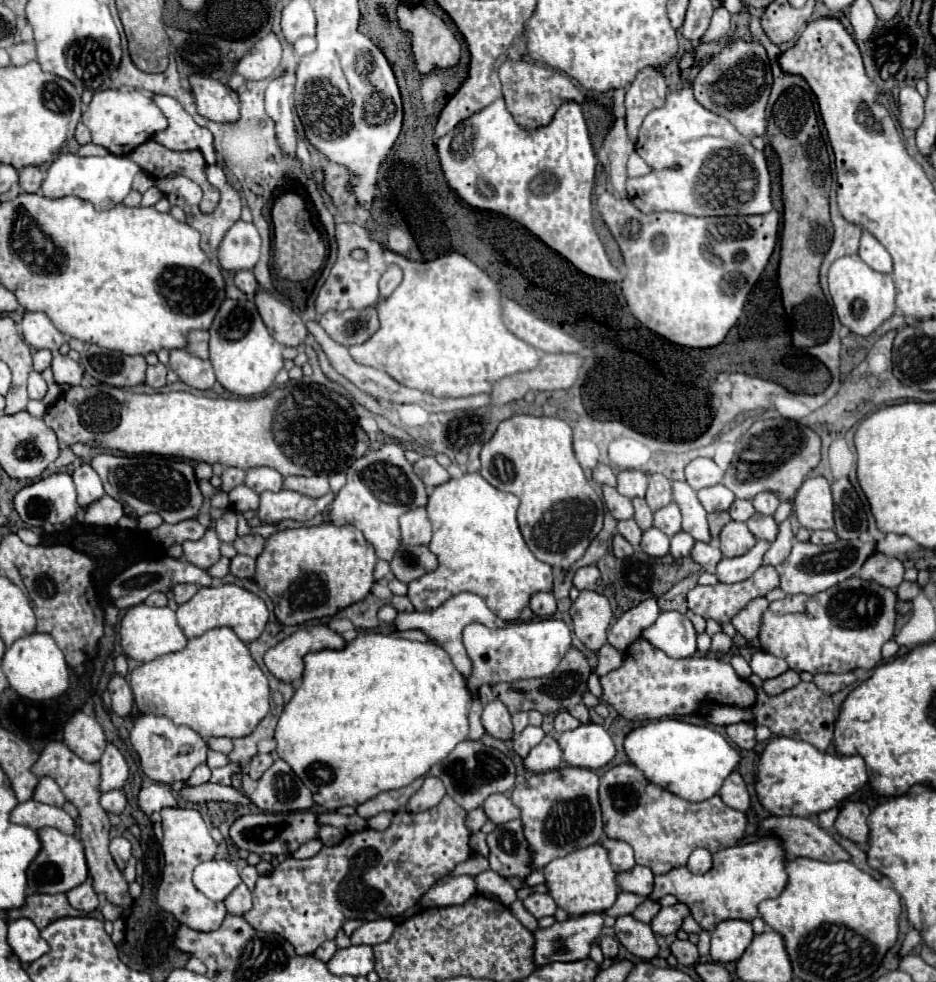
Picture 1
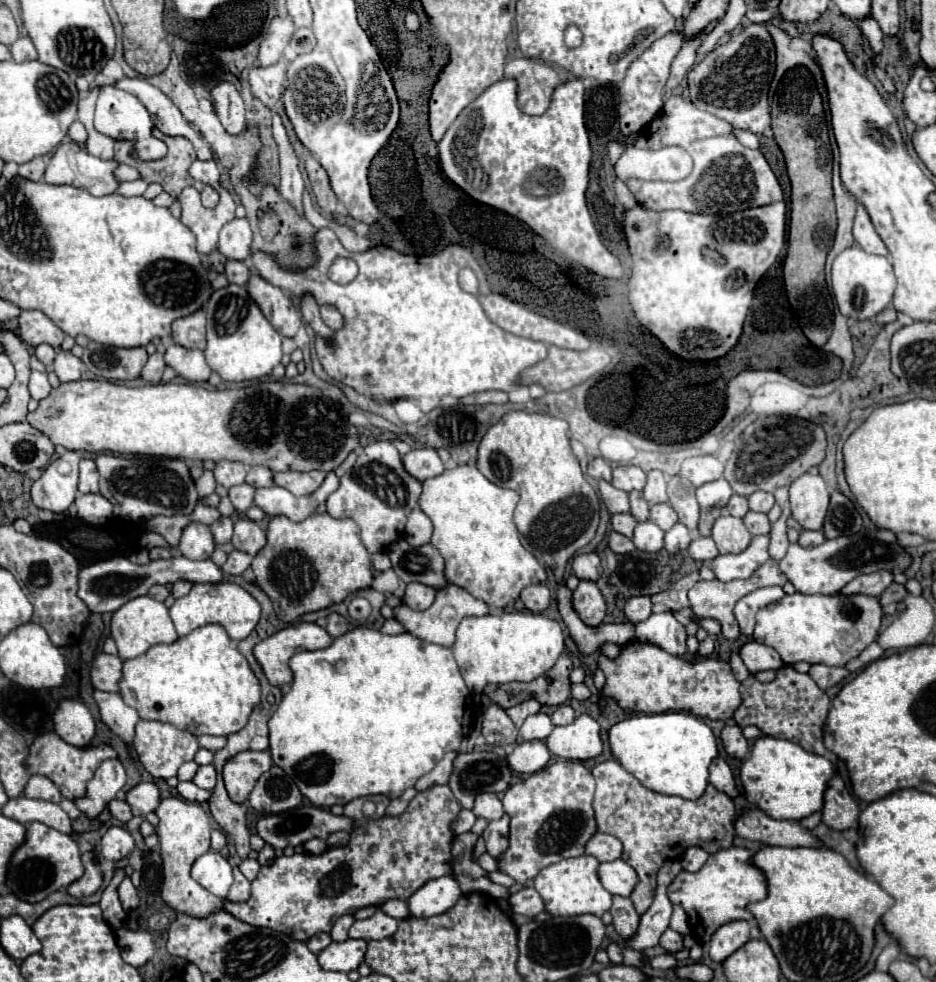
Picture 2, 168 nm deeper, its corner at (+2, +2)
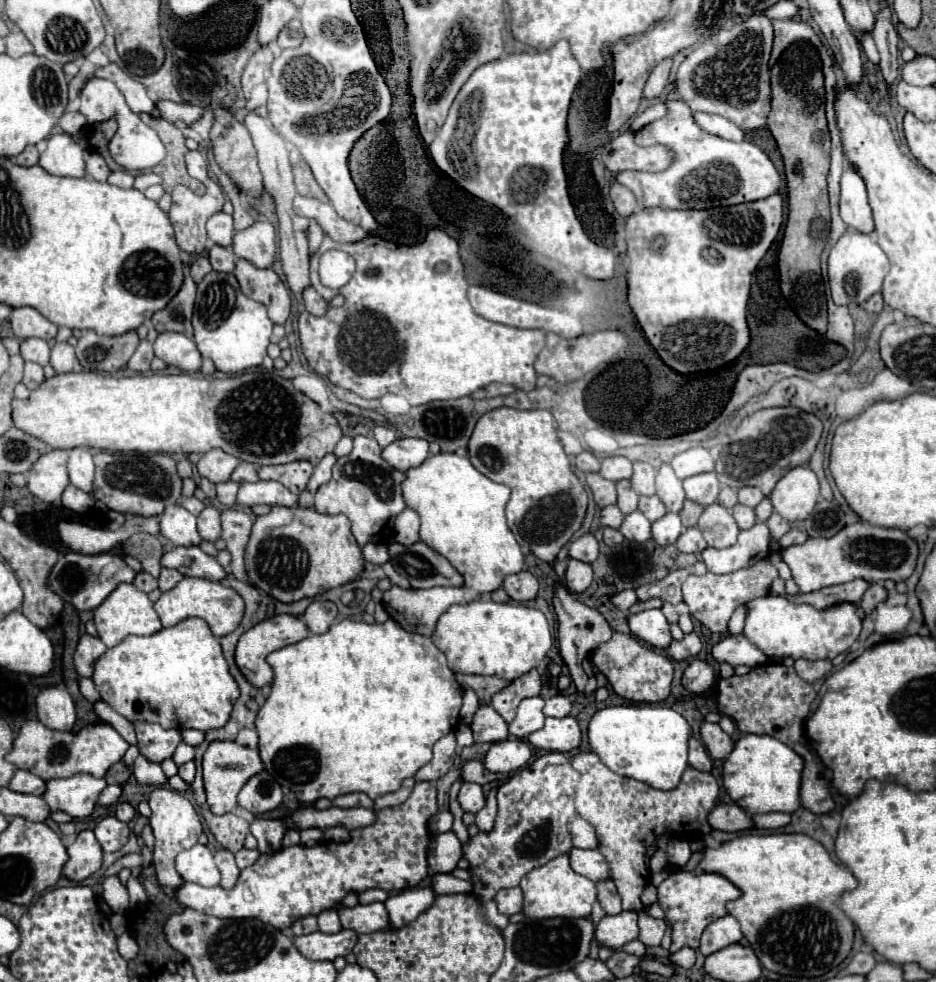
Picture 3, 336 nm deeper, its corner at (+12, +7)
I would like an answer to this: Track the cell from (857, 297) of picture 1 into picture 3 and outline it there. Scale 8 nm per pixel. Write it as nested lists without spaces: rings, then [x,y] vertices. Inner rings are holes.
[[[876,226],[872,234],[860,234],[856,230],[848,230],[834,244],[828,256],[828,282],[834,304],[838,306],[848,306],[852,302],[864,304],[872,294],[880,292],[886,272],[888,272],[888,258],[878,246]]]

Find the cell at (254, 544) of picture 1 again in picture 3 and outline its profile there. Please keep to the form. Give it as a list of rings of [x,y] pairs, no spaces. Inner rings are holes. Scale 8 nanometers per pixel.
[[[226,508],[222,512],[222,538],[226,542],[226,550],[232,554],[232,574],[246,582],[244,570],[244,548],[250,538],[252,518],[244,510]]]

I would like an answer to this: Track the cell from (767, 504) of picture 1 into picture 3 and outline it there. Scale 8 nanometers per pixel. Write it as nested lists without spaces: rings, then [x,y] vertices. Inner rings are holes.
[[[740,488],[738,492],[738,502],[748,506],[748,508],[756,508],[756,504],[764,498],[764,494],[756,488]]]

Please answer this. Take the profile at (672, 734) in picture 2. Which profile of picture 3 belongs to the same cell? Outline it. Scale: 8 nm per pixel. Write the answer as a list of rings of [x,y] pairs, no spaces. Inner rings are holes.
[[[610,706],[598,710],[588,726],[588,740],[594,752],[598,752],[600,760],[616,774],[640,780],[656,790],[674,790],[684,770],[688,768],[688,740],[692,738],[692,726],[686,722],[682,714],[672,708],[660,706]]]

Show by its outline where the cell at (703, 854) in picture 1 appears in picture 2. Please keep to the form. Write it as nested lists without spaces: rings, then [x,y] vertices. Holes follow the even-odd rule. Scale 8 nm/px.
[[[688,847],[682,855],[682,869],[694,873],[706,863],[706,859],[708,859],[708,853],[702,847]]]

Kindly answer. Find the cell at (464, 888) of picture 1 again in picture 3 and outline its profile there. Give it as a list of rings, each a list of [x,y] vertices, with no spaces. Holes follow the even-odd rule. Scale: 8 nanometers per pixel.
[[[428,884],[424,888],[408,888],[400,894],[394,894],[384,904],[390,916],[390,924],[402,926],[412,922],[412,918],[418,918],[424,910],[428,910],[428,906],[432,906],[434,900],[434,888]]]

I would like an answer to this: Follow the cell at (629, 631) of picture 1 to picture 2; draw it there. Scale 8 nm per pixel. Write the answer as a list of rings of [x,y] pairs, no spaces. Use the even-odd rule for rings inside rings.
[[[632,597],[626,603],[624,613],[626,613],[628,621],[632,621],[632,623],[640,623],[640,621],[648,619],[650,613],[652,613],[652,601],[650,601],[650,597]]]

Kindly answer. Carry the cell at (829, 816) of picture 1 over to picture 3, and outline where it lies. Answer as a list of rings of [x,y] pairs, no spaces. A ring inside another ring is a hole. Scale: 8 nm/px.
[[[770,812],[770,814],[754,814],[752,816],[754,824],[758,828],[768,828],[768,830],[776,830],[782,828],[790,822],[790,814],[780,814],[780,812]]]

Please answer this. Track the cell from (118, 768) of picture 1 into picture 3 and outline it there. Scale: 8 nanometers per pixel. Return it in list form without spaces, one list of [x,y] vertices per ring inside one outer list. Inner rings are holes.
[[[76,774],[72,778],[48,780],[46,786],[48,790],[42,798],[52,812],[62,810],[72,818],[84,820],[94,812],[98,796],[106,788],[106,780],[90,774]]]

